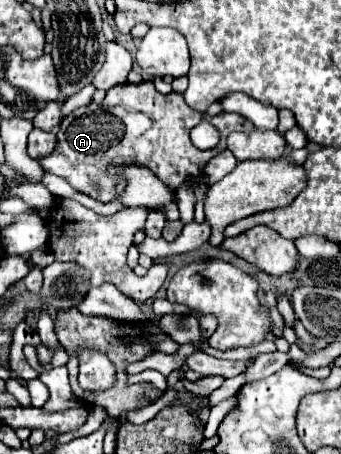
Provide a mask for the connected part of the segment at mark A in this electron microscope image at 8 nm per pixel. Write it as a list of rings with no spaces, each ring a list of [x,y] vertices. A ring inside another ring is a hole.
[[[150,80],[142,82],[140,86],[120,84],[106,92],[106,98],[102,104],[88,104],[72,112],[60,122],[58,130],[58,142],[50,156],[44,156],[38,160],[46,172],[52,172],[56,176],[62,176],[68,180],[68,184],[82,192],[92,196],[98,202],[110,202],[122,194],[122,188],[126,188],[124,182],[118,180],[120,168],[124,164],[142,166],[154,172],[170,190],[178,190],[182,184],[194,182],[198,176],[202,176],[202,170],[214,154],[220,154],[226,150],[226,138],[230,132],[252,132],[254,124],[240,114],[222,112],[218,116],[208,116],[202,112],[192,110],[186,106],[184,98],[176,92],[172,94],[160,94],[156,92],[154,84]],[[208,120],[214,128],[220,132],[220,144],[214,150],[198,150],[190,142],[190,130],[200,122]],[[96,182],[102,182],[100,190],[94,188]]]

